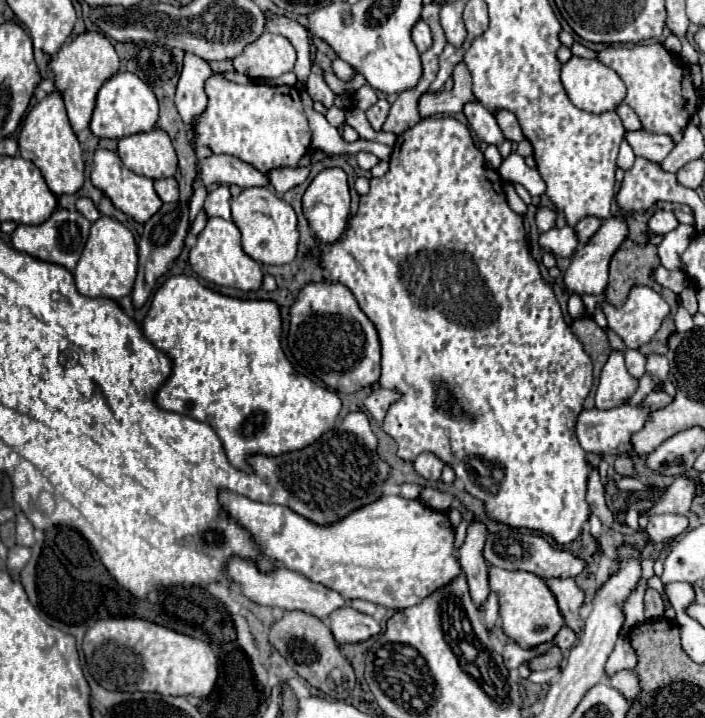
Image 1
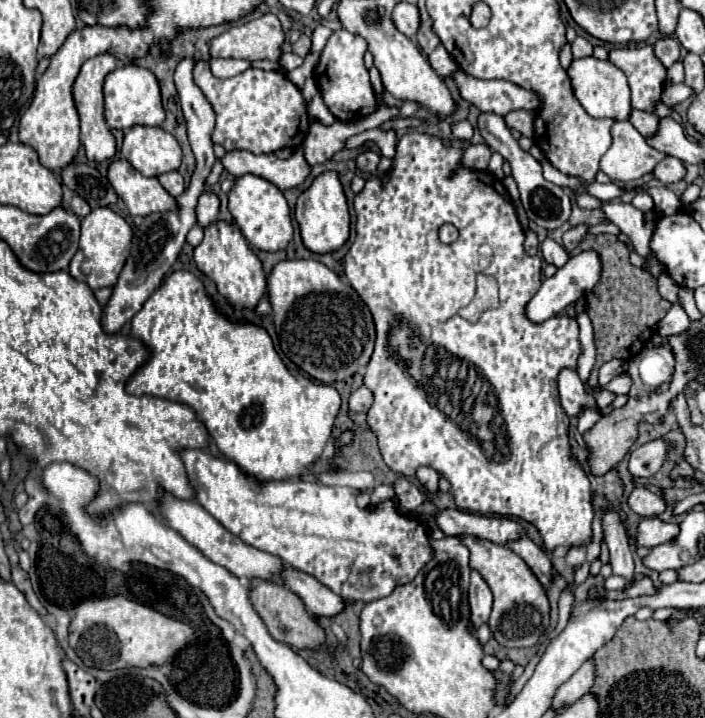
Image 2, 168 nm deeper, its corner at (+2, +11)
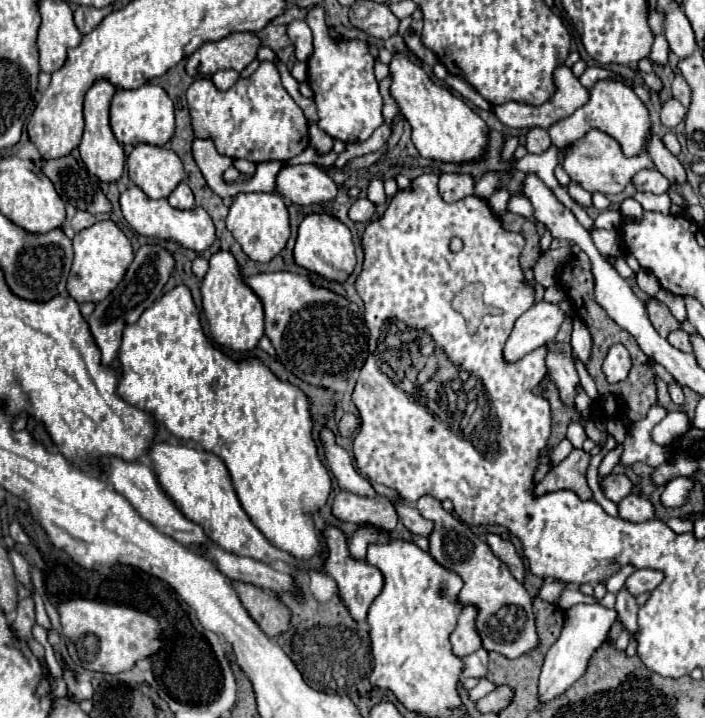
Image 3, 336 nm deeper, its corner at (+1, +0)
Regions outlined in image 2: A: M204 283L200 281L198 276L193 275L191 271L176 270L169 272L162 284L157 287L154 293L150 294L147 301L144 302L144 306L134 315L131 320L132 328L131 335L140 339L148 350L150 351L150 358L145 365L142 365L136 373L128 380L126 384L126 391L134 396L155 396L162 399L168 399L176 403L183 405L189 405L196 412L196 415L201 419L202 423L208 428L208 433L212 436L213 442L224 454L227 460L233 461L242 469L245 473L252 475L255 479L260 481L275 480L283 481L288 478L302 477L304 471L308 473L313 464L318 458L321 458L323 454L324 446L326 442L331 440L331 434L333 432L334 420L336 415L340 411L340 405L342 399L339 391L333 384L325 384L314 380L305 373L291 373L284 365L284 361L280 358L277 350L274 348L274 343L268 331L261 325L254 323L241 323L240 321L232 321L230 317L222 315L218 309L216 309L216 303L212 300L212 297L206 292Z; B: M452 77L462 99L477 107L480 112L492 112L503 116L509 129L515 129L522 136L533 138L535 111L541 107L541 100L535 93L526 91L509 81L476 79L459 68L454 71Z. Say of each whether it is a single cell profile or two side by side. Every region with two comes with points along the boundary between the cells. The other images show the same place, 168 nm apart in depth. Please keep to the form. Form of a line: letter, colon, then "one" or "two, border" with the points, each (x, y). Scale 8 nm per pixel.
A: one
B: two, border (534, 112), (526, 108), (518, 108), (510, 110), (503, 116)

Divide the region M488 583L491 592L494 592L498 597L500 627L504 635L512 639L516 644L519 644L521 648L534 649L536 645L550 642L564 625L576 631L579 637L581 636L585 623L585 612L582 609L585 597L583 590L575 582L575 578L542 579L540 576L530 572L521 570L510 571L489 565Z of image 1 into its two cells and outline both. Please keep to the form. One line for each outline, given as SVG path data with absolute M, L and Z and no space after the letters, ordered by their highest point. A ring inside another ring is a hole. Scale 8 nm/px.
M489 565L488 583L491 592L498 597L500 627L504 635L524 649L534 649L536 645L548 643L565 625L558 609L558 603L548 588L545 579L530 572Z
M552 578L545 579L545 582L558 603L565 625L580 637L585 623L583 590L577 585L575 578Z

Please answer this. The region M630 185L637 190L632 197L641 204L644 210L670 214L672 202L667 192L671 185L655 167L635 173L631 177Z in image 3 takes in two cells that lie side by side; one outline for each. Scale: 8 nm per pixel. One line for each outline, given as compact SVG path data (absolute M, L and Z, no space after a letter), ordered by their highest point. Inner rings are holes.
M655 167L635 173L631 177L630 185L634 186L637 191L651 192L653 194L666 194L671 187L669 180Z
M636 191L632 196L634 200L637 200L641 207L647 211L661 212L669 215L671 207L671 198L669 194L653 194L651 192Z

